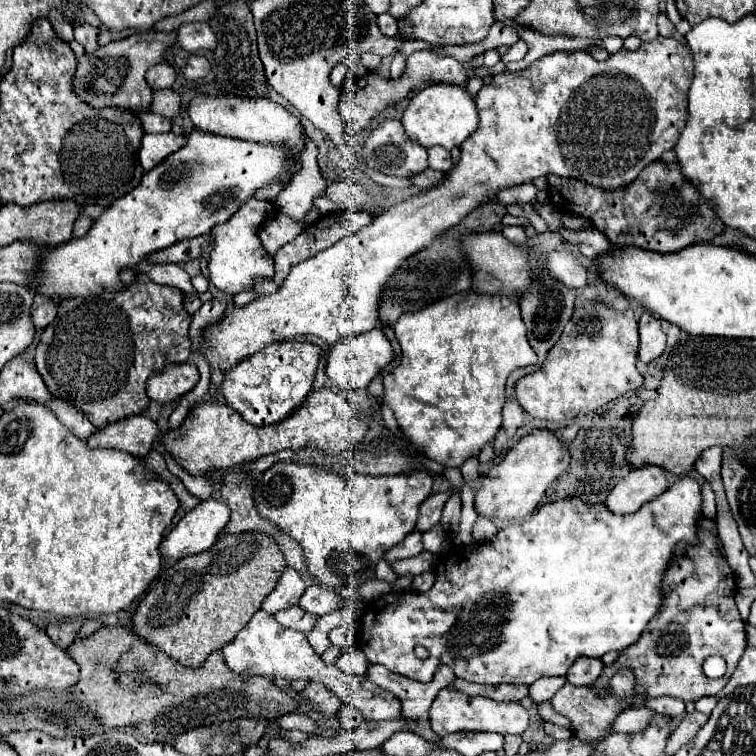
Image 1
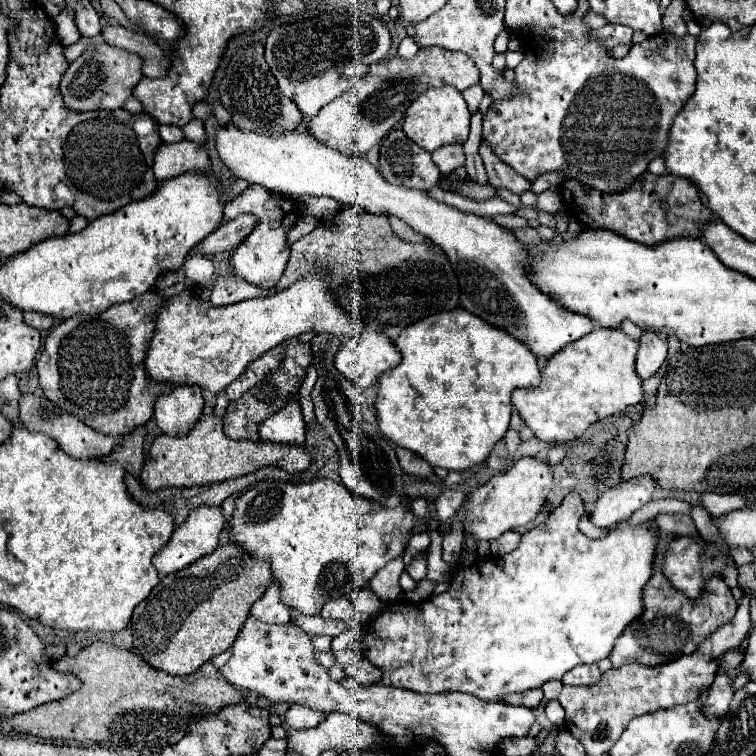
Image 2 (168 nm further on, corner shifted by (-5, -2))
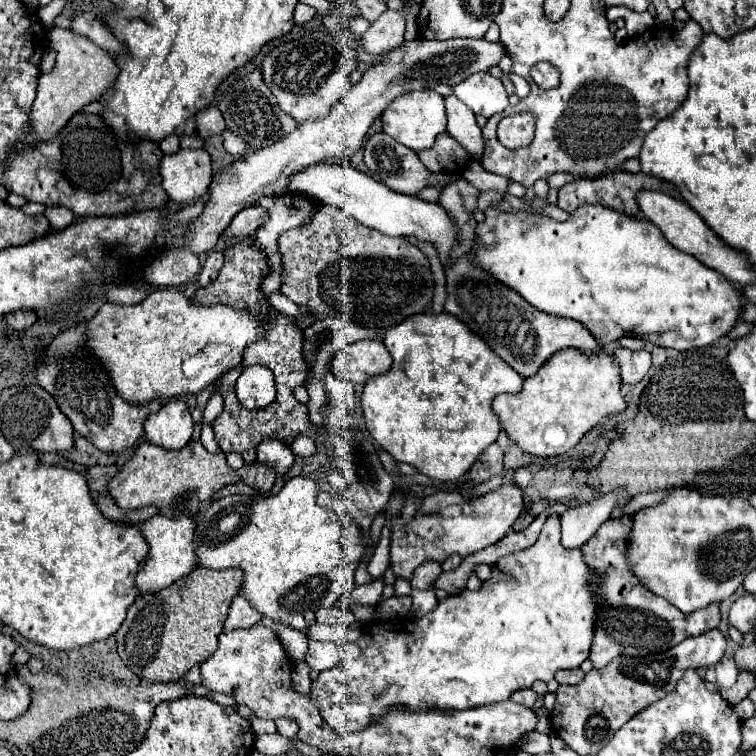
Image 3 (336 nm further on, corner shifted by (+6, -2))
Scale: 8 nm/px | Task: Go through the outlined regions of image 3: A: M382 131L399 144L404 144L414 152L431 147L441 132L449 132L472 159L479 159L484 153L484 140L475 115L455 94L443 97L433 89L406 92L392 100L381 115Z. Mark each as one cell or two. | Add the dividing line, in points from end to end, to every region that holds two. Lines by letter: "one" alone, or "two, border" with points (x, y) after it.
A: two, border (444, 97), (443, 103), (447, 130)

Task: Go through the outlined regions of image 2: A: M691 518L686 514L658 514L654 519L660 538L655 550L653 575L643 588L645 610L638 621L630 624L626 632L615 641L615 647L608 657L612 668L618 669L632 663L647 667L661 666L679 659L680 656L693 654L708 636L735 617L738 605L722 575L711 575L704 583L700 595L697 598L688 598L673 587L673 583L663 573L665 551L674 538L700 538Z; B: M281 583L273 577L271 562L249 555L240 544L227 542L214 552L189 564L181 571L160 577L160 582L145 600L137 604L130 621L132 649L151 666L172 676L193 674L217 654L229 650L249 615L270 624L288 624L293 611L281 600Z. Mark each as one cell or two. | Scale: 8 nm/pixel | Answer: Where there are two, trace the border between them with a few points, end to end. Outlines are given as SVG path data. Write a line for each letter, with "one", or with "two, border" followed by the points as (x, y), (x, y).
A: one
B: two, border (274, 579), (264, 590), (262, 596), (250, 608), (250, 614)

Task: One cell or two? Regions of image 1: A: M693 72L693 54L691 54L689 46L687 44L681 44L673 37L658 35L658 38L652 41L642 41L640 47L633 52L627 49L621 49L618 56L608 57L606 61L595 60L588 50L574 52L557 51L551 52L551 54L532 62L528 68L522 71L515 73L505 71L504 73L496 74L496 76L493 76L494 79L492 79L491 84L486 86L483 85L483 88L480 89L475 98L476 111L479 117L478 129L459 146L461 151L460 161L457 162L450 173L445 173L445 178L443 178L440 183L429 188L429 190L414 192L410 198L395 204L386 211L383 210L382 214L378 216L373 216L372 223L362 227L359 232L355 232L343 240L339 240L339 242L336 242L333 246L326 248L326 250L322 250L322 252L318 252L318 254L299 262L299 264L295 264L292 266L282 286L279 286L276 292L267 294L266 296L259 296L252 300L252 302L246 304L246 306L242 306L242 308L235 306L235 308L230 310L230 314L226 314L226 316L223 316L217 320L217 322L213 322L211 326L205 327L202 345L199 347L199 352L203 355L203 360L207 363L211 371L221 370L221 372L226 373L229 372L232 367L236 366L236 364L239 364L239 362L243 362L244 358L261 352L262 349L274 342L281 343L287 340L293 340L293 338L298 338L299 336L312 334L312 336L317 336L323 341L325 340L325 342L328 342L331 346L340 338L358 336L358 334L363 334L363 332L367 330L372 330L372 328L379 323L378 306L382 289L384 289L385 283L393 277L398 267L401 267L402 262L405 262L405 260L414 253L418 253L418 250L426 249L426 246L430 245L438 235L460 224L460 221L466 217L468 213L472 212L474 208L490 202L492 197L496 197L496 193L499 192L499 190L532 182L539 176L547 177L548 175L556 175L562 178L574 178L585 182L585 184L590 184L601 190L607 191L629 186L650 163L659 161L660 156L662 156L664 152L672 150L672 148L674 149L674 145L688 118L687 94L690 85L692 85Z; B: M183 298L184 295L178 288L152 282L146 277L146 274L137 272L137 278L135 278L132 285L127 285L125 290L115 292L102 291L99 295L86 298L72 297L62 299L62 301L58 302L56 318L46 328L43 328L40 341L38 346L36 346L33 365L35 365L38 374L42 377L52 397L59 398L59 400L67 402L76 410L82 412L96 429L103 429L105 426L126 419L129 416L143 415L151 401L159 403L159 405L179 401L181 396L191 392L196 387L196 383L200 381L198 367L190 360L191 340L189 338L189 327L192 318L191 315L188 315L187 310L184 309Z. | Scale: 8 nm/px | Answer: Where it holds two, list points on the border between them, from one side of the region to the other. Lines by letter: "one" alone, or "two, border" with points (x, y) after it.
A: one
B: two, border (190, 360), (168, 365), (161, 372), (154, 373), (146, 381), (145, 392), (151, 400)

